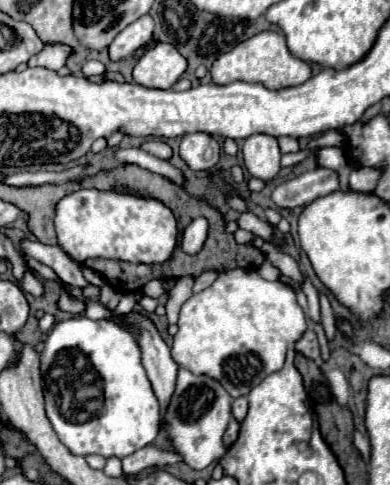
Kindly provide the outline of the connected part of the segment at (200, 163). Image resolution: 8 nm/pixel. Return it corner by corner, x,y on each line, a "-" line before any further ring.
195,132
183,136
179,154
191,170
211,170
219,162
221,148
209,134

